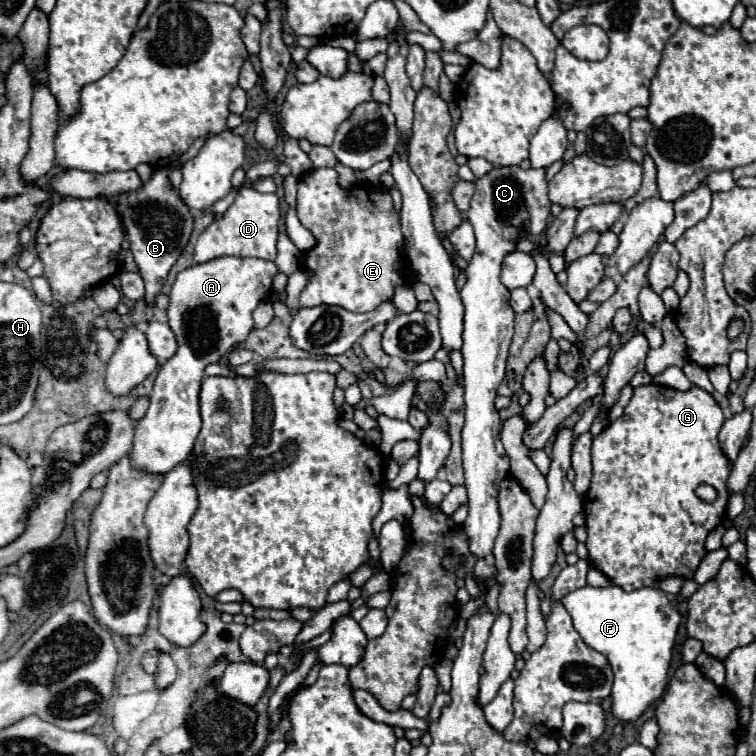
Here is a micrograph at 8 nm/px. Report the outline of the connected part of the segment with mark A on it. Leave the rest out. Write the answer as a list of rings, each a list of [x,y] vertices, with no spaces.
[[[221,256],[203,264],[185,268],[175,278],[171,302],[167,308],[169,326],[177,336],[177,352],[161,368],[153,384],[147,414],[137,422],[133,450],[129,454],[133,466],[157,474],[167,474],[177,462],[183,462],[201,430],[199,390],[205,378],[205,366],[217,364],[233,348],[247,340],[255,328],[253,310],[259,302],[267,302],[273,294],[273,278],[279,272],[275,262],[263,258]]]

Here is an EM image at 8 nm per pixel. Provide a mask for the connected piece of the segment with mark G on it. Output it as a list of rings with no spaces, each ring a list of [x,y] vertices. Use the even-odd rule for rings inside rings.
[[[651,384],[635,388],[625,414],[593,440],[593,480],[583,498],[587,514],[585,544],[589,548],[589,564],[601,570],[613,584],[623,590],[637,590],[643,586],[655,586],[655,582],[665,576],[681,576],[685,580],[693,578],[705,556],[703,542],[707,534],[725,520],[729,498],[725,484],[733,464],[723,454],[717,440],[723,422],[725,418],[719,404],[699,386],[681,392]],[[699,484],[715,486],[719,492],[717,502],[707,504],[697,498],[695,488]]]

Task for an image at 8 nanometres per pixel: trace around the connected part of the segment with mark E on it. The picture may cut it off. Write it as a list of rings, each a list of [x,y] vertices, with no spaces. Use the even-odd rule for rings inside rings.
[[[317,168],[305,174],[297,186],[297,216],[301,224],[317,238],[317,246],[305,254],[305,268],[313,272],[313,282],[301,292],[301,306],[341,306],[349,312],[369,312],[381,302],[393,298],[393,288],[407,282],[407,264],[403,256],[403,234],[399,214],[391,210],[391,194],[379,192],[371,184],[343,190],[337,184],[333,168]]]

